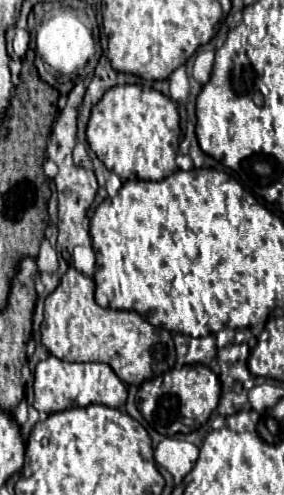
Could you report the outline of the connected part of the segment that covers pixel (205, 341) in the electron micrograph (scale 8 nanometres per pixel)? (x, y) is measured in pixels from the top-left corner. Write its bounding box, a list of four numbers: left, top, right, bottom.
[175,334,217,365]

